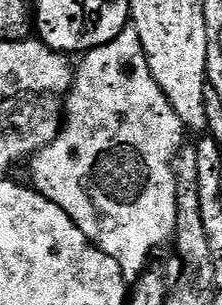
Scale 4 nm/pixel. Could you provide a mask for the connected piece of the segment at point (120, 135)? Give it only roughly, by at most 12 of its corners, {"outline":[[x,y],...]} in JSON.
{"outline":[[122,30],[81,58],[33,188],[133,283],[184,126]]}

